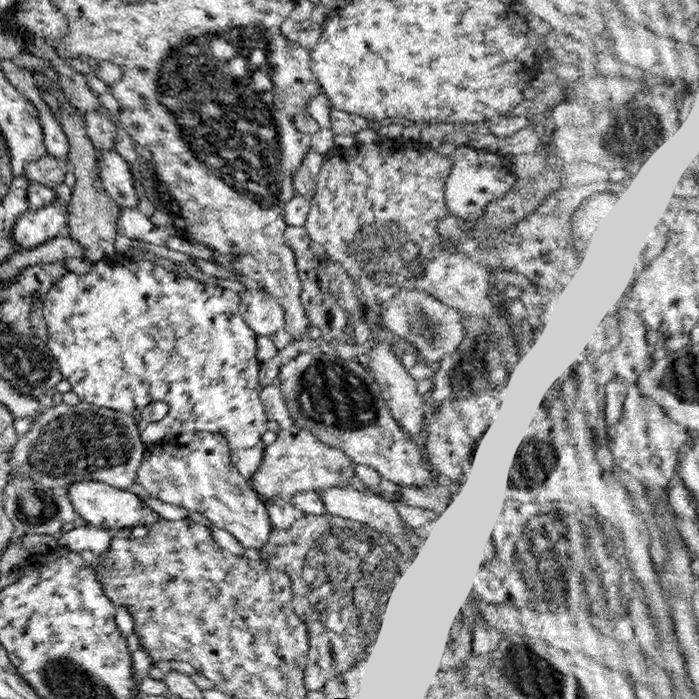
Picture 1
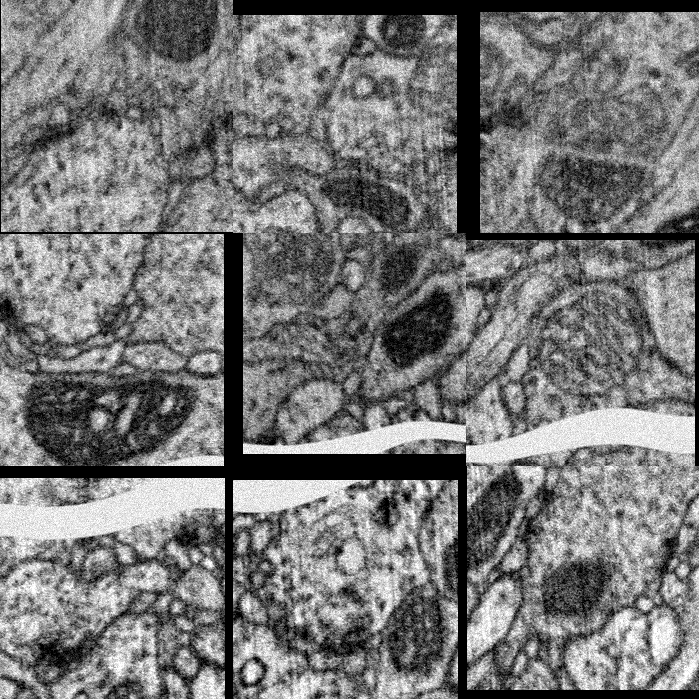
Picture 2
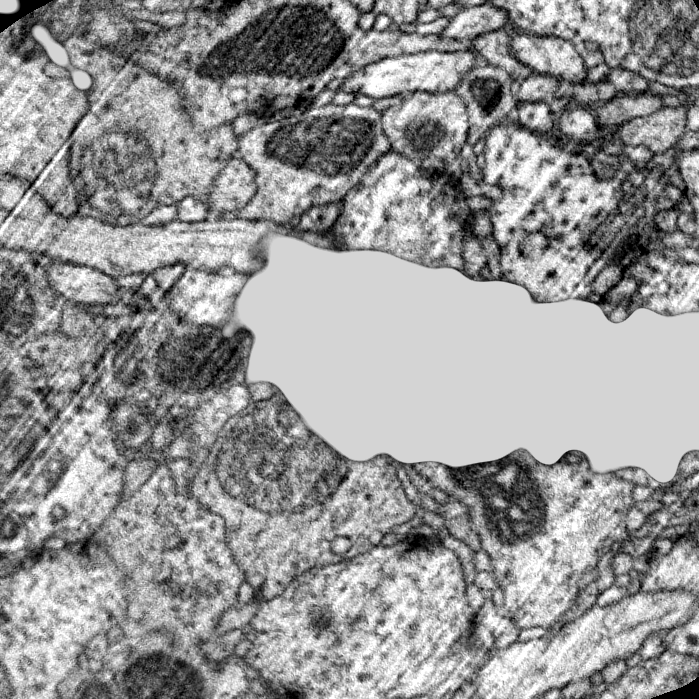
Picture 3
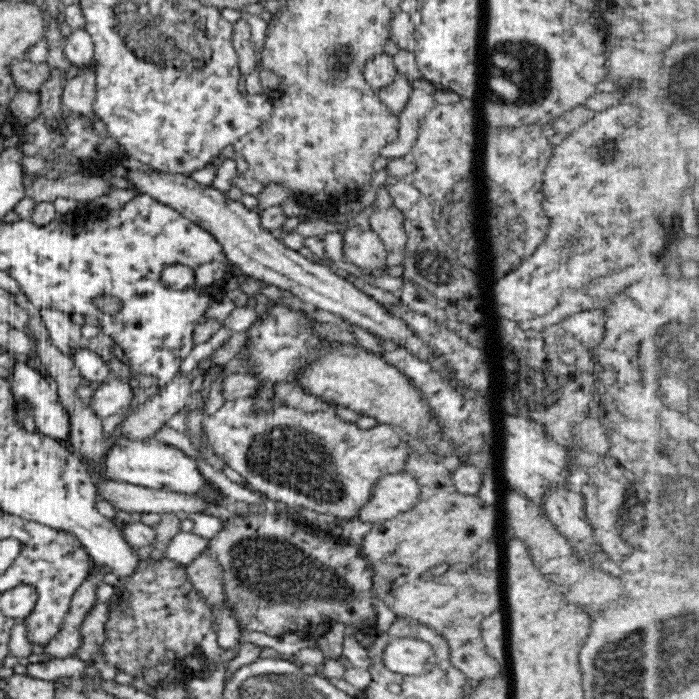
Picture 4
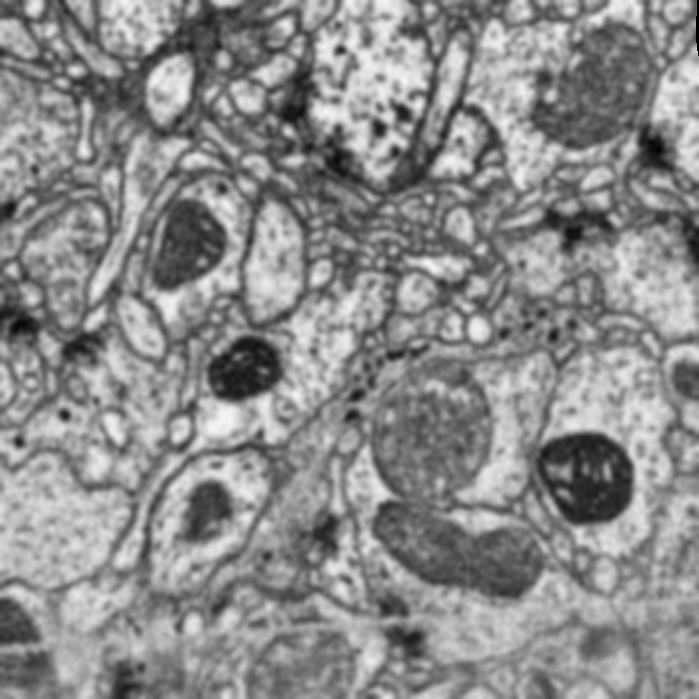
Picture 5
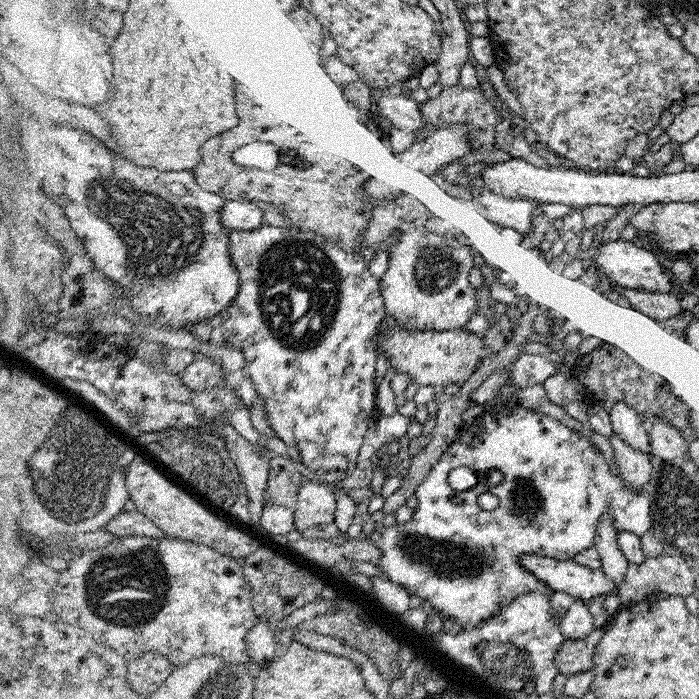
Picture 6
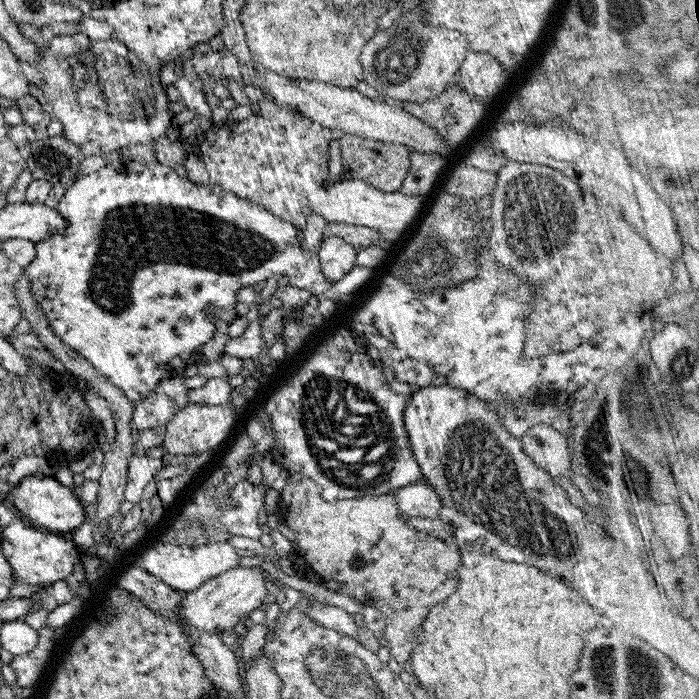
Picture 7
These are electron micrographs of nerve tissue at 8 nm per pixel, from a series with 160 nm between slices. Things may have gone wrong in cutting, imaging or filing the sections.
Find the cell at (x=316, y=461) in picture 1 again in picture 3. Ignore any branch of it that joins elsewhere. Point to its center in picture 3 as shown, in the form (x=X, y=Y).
(x=234, y=186)

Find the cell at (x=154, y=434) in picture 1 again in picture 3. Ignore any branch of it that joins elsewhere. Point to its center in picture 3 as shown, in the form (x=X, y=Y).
(x=401, y=229)

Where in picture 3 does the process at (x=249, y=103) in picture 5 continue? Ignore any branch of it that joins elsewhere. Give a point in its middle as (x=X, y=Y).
(x=537, y=86)

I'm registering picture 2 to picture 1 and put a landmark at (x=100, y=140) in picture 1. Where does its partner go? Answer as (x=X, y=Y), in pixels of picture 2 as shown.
(x=138, y=576)

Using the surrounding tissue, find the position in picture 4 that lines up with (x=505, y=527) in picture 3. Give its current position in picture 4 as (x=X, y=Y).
(x=351, y=50)

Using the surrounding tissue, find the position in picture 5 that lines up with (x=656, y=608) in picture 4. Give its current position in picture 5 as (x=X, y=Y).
(x=66, y=649)

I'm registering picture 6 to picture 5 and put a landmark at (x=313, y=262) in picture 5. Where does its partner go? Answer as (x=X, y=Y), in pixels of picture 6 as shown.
(x=382, y=386)

